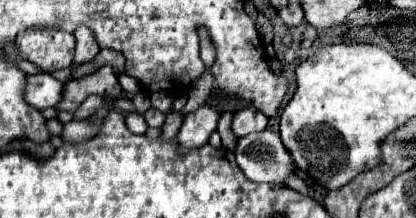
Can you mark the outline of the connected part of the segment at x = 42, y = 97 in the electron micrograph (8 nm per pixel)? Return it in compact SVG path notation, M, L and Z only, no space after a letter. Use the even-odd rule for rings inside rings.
M39 73L39 75L29 75L27 77L27 95L25 99L37 107L57 107L61 101L63 93L63 83L51 77L49 73Z

